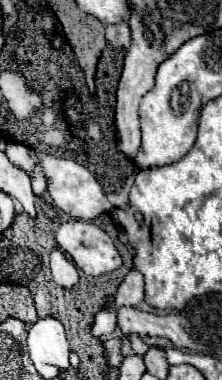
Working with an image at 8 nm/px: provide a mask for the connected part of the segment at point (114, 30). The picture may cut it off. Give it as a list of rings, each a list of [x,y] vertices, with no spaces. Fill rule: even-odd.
[[[125,21],[115,23],[115,25],[105,25],[105,29],[107,29],[105,37],[107,37],[107,41],[113,47],[117,47],[117,49],[127,49],[129,47],[129,43],[131,43],[131,31],[129,31],[129,25]]]

